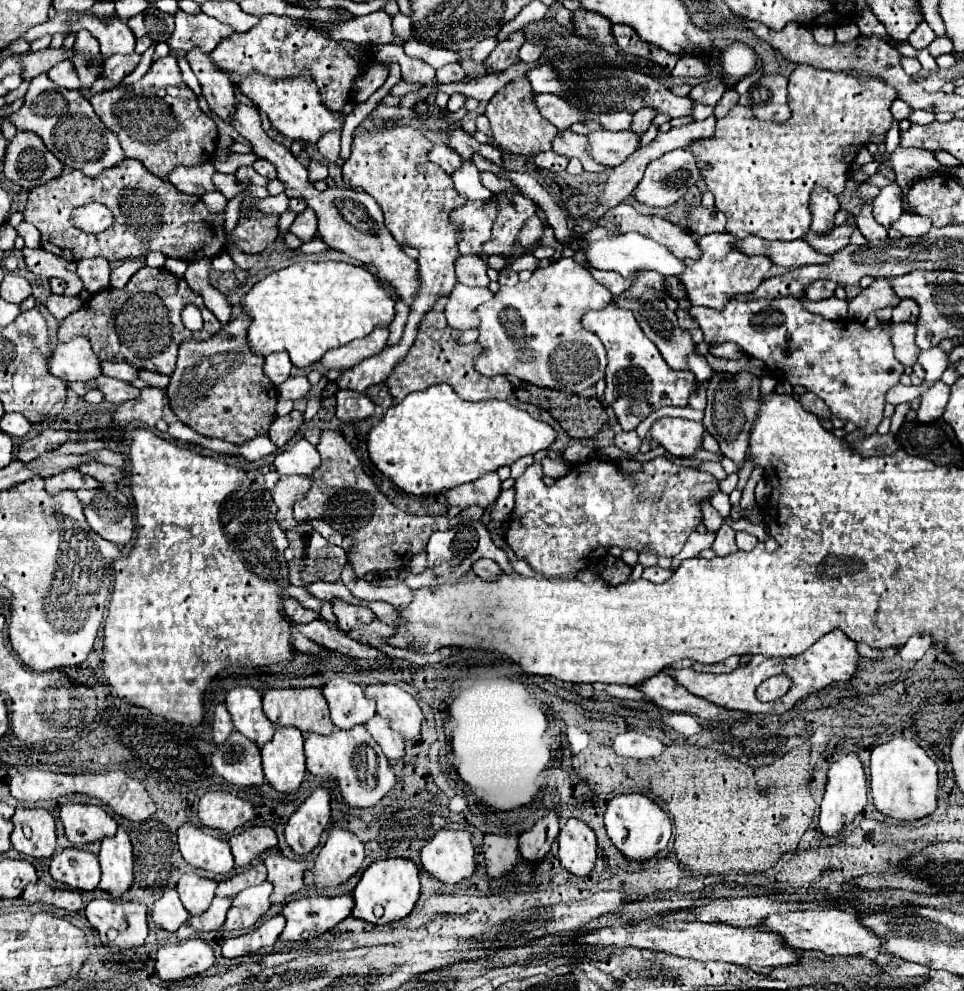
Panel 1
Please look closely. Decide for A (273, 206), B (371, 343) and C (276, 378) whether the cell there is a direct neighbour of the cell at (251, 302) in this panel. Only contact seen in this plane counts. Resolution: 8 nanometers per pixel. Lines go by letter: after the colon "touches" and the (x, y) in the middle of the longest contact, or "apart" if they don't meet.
A: apart
B: touches (353, 340)
C: touches (284, 352)

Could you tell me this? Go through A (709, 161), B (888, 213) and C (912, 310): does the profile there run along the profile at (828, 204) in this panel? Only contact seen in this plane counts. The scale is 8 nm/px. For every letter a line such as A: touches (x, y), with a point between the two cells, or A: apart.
A: touches (809, 199)
B: apart
C: apart

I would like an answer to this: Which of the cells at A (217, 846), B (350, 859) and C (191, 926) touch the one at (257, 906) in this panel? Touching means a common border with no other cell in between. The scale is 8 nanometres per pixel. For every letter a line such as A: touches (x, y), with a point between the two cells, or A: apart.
A: apart
B: apart
C: touches (227, 912)

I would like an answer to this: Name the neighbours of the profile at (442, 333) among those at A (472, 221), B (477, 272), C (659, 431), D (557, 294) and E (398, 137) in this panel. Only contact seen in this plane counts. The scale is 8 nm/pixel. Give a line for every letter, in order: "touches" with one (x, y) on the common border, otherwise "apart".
A: apart
B: apart
C: apart
D: touches (478, 370)
E: touches (415, 338)

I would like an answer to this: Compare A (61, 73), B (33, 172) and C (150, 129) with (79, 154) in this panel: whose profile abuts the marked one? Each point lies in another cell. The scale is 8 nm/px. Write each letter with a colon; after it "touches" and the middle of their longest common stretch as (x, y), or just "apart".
A: touches (60, 86)
B: touches (45, 145)
C: touches (107, 127)

